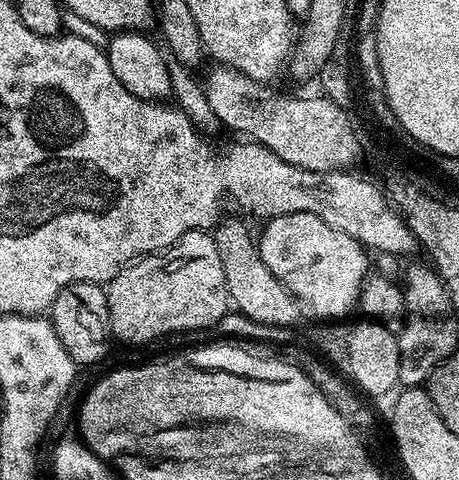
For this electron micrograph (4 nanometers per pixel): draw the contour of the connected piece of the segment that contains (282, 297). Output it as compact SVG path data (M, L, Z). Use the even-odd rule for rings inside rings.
M227 215L213 228L212 237L226 274L229 299L235 309L244 316L254 318L258 322L266 322L267 325L297 325L301 303L266 269L253 232L251 234L247 226L236 217Z

